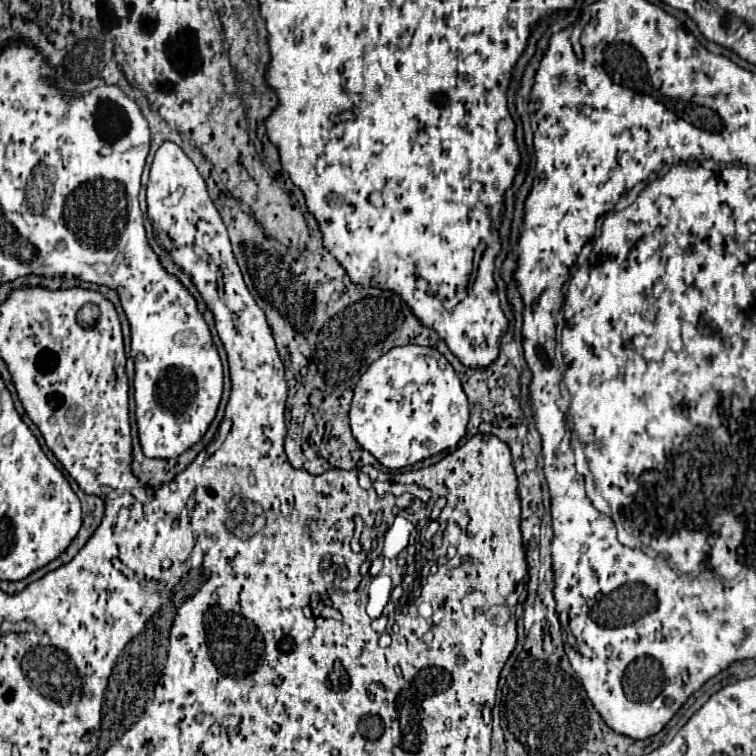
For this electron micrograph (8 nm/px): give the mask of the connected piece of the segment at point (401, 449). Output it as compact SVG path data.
M400 346L374 362L374 392L354 392L350 406L352 434L382 466L398 470L424 458L456 448L468 424L468 399L450 362L436 350L424 346Z

